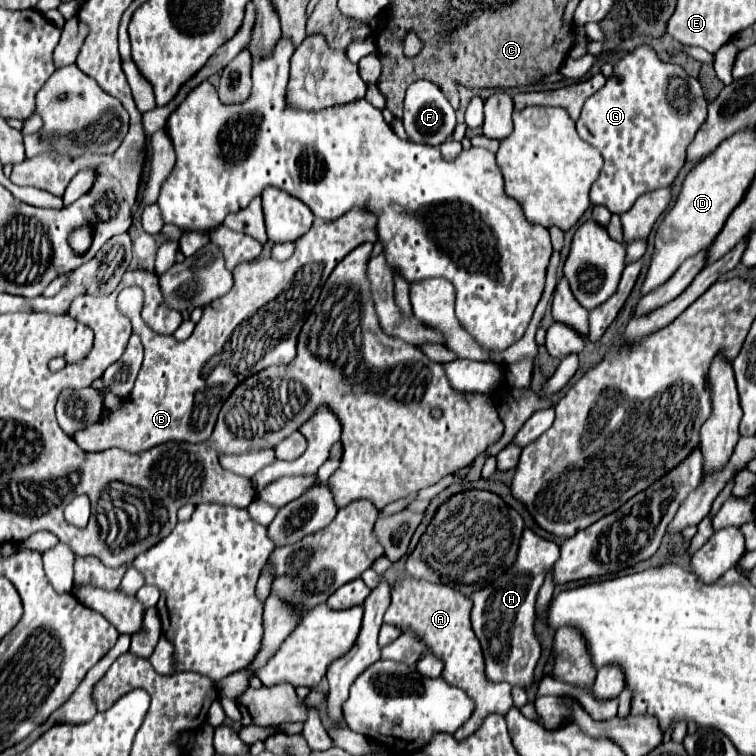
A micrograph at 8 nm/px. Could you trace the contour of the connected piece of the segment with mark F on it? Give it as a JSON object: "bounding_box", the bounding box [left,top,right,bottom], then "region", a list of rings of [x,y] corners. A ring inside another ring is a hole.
{"bounding_box":[403,81,457,147],"region":[[[417,81],[417,83],[409,85],[407,95],[405,95],[403,125],[405,125],[409,141],[439,147],[441,143],[445,143],[453,135],[453,129],[457,125],[455,123],[455,109],[451,107],[451,103],[447,101],[447,97],[441,93],[441,89],[437,85],[433,85],[431,81]]]}

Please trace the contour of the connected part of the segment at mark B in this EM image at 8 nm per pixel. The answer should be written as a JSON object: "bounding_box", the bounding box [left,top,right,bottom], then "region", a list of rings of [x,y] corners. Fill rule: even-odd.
{"bounding_box":[73,209,377,453],"region":[[[351,209],[349,213],[345,213],[343,217],[339,217],[337,221],[331,221],[331,223],[323,223],[321,219],[315,219],[313,227],[303,237],[299,237],[295,241],[295,253],[287,261],[275,261],[269,257],[269,259],[253,259],[253,261],[245,261],[245,263],[237,265],[233,269],[233,277],[235,277],[233,289],[227,295],[223,295],[221,299],[215,299],[209,305],[205,305],[203,317],[197,323],[193,335],[181,343],[176,341],[173,336],[157,334],[145,325],[141,318],[144,293],[139,287],[123,289],[118,295],[117,306],[125,317],[131,319],[132,331],[141,337],[143,347],[145,347],[145,361],[143,361],[143,367],[135,381],[135,387],[131,391],[131,395],[125,399],[125,403],[121,405],[121,409],[113,411],[107,421],[101,419],[99,423],[87,427],[85,431],[77,431],[73,435],[75,443],[83,451],[93,451],[93,453],[105,451],[111,447],[119,447],[127,453],[143,453],[143,451],[153,449],[165,441],[203,443],[205,439],[209,439],[213,433],[217,415],[221,411],[221,405],[233,393],[237,383],[243,383],[245,379],[249,379],[249,375],[255,375],[271,365],[287,365],[297,357],[297,339],[299,339],[301,327],[305,325],[311,309],[315,307],[321,287],[325,285],[329,273],[349,251],[353,251],[357,245],[361,245],[365,241],[371,241],[371,243],[377,241],[375,217],[365,209]],[[259,311],[265,317],[263,323],[267,323],[265,327],[269,327],[269,331],[263,333],[265,337],[263,335],[257,335],[257,337],[265,339],[265,341],[259,341],[257,337],[241,337],[239,339],[239,335],[235,335],[237,327],[243,321],[257,315]]]}

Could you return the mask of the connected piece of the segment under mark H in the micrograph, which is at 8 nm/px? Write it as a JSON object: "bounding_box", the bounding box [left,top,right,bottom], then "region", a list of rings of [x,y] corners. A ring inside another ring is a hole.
{"bounding_box":[471,529,559,689],"region":[[[525,529],[519,555],[515,565],[505,571],[499,579],[495,579],[487,589],[475,591],[471,595],[473,601],[473,613],[471,623],[477,639],[481,641],[483,657],[485,657],[485,675],[489,681],[507,681],[509,685],[519,685],[527,689],[535,681],[535,665],[541,655],[539,641],[533,633],[535,623],[535,601],[537,593],[541,589],[541,583],[545,579],[545,573],[553,567],[553,563],[559,559],[559,545],[541,539],[531,529]]]}

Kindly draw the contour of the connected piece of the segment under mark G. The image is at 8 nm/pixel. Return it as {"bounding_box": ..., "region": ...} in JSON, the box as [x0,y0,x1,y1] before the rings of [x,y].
{"bounding_box":[577,45,707,213],"region":[[[639,45],[613,67],[613,75],[605,85],[587,99],[581,117],[577,119],[577,133],[583,141],[597,147],[605,159],[599,179],[591,187],[591,203],[605,205],[611,213],[625,213],[635,199],[645,191],[669,187],[685,163],[685,149],[695,137],[697,129],[707,117],[707,99],[699,79],[685,73],[681,65],[665,63],[657,57],[651,45]]]}

